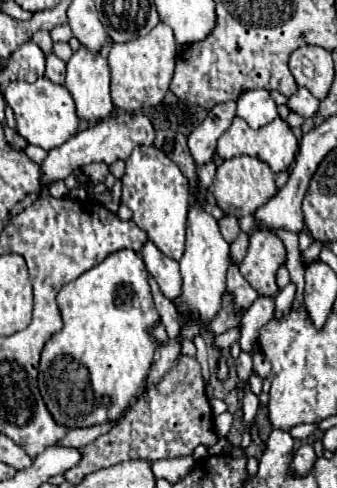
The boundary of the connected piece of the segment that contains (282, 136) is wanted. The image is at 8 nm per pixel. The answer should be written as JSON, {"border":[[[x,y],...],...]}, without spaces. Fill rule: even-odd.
{"border":[[[236,116],[234,122],[232,122],[232,126],[220,136],[216,154],[218,154],[220,158],[224,158],[224,160],[226,160],[226,158],[234,158],[234,156],[242,156],[242,154],[246,154],[246,156],[256,156],[258,160],[266,162],[266,164],[272,168],[274,174],[280,174],[280,172],[290,170],[290,166],[292,166],[292,162],[294,162],[294,158],[296,158],[296,150],[298,150],[298,138],[294,136],[294,132],[290,130],[290,126],[288,126],[286,120],[276,118],[276,120],[272,120],[270,124],[254,130],[254,128],[250,128],[242,118]]]}

